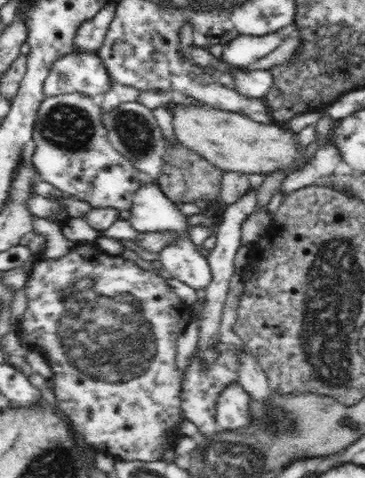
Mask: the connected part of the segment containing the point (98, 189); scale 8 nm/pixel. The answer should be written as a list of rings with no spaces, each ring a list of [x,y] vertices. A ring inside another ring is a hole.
[[[72,92],[47,97],[37,112],[32,145],[31,160],[40,180],[52,184],[68,197],[88,202],[92,209],[116,209],[120,215],[127,215],[132,210],[133,197],[140,188],[143,176],[109,142],[108,132],[102,121],[101,107],[94,104],[86,94]]]

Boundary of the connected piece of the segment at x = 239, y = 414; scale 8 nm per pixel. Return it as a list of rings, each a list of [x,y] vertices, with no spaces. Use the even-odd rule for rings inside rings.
[[[230,383],[218,395],[216,401],[215,420],[224,430],[238,430],[248,428],[251,416],[249,415],[250,395],[240,386],[240,383]]]

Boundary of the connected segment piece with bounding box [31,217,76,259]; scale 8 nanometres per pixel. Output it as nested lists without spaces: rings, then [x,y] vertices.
[[[40,217],[33,220],[33,232],[31,235],[33,237],[41,235],[45,238],[43,256],[51,259],[62,258],[76,245],[74,241],[66,239],[60,226],[61,223],[54,223],[54,221],[48,221]]]

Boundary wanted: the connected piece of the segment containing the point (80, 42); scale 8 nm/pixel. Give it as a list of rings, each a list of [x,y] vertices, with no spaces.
[[[113,1],[108,2],[98,14],[94,15],[92,20],[86,20],[78,28],[78,32],[74,36],[74,44],[79,50],[98,53],[98,48],[102,46],[106,32],[108,32],[108,26],[110,26],[116,12],[116,4]]]

